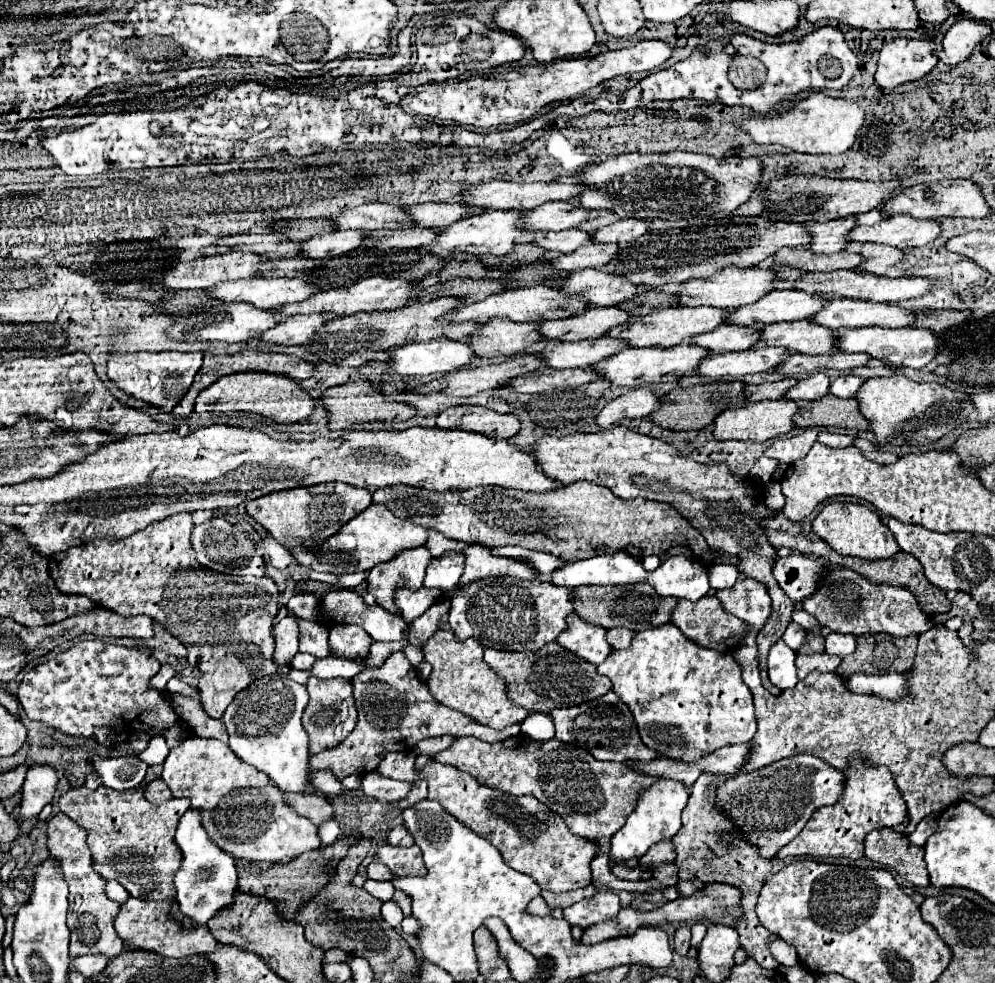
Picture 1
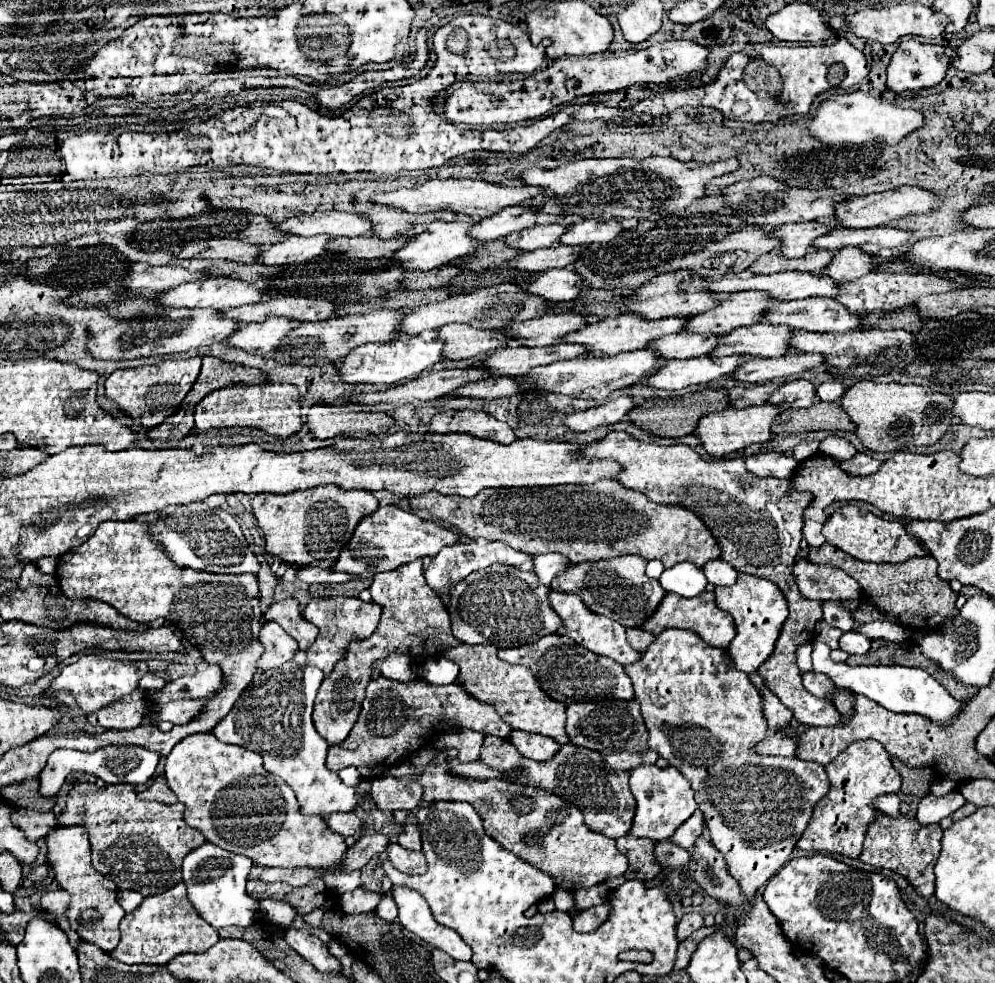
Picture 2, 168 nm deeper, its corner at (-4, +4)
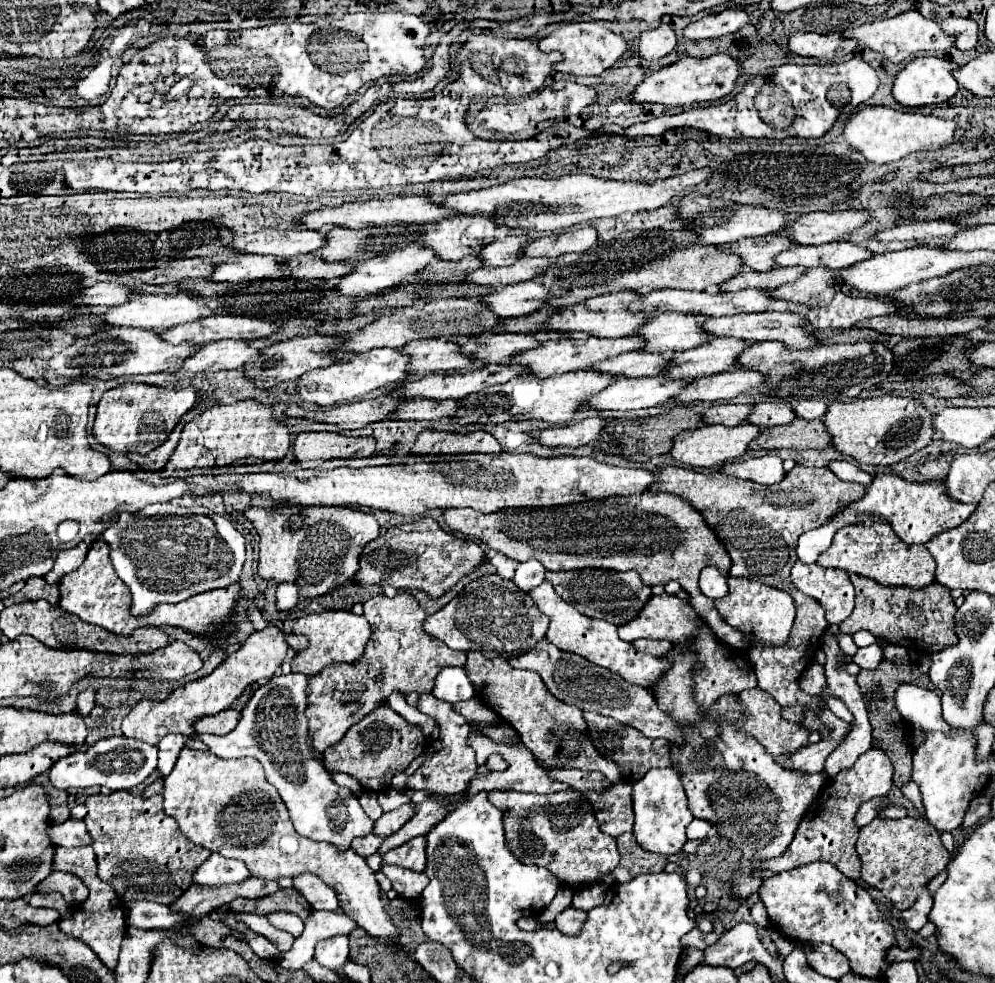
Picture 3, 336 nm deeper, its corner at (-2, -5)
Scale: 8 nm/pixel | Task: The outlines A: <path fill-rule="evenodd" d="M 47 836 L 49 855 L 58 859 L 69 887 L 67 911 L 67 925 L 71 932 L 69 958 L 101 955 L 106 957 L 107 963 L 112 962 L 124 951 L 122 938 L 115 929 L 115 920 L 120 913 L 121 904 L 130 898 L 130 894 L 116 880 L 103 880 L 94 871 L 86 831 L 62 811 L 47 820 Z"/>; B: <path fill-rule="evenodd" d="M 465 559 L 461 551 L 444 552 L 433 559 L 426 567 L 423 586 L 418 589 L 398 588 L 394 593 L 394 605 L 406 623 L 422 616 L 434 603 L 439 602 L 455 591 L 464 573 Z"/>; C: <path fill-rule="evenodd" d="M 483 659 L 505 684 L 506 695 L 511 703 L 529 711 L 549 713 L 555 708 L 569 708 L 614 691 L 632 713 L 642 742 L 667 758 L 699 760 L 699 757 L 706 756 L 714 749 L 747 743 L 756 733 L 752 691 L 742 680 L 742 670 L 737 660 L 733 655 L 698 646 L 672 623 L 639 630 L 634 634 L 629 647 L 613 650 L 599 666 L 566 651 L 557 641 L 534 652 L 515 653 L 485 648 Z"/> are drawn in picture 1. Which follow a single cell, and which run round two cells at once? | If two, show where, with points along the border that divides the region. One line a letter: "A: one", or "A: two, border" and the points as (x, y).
A: two, border (104, 880), (102, 887), (105, 893), (120, 905)
B: two, border (423, 586), (439, 588), (448, 595)
C: two, border (597, 666), (596, 670), (610, 680), (611, 690)

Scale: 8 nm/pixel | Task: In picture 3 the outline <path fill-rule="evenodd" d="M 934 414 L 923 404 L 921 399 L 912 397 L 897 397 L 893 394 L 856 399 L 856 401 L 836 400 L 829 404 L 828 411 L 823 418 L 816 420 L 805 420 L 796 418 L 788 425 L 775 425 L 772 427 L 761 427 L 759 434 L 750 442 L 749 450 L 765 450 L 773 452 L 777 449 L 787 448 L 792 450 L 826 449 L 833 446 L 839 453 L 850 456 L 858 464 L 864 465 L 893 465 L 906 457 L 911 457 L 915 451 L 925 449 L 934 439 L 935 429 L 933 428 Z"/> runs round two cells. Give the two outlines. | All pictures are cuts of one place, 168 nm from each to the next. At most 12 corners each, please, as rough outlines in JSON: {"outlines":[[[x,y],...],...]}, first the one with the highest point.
{"outlines":[[[921,399],[833,401],[837,452],[888,466],[932,442]],[[822,418],[761,427],[749,450],[833,446]]]}

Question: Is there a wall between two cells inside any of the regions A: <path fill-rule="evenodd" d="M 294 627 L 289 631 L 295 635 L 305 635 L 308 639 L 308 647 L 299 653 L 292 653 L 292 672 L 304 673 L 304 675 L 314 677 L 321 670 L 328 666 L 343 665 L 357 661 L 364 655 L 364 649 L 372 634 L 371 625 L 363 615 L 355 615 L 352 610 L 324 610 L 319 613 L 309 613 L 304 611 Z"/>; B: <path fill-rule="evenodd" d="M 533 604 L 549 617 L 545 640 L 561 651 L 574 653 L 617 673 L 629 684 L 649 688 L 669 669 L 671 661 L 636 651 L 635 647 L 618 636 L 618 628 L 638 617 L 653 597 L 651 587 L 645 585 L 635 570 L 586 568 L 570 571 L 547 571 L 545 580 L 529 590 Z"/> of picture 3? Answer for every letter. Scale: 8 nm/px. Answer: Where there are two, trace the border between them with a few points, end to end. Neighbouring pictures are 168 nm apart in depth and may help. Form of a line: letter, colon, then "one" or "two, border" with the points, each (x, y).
A: one
B: two, border (544, 580), (547, 580), (558, 594), (584, 615), (607, 620), (616, 628)

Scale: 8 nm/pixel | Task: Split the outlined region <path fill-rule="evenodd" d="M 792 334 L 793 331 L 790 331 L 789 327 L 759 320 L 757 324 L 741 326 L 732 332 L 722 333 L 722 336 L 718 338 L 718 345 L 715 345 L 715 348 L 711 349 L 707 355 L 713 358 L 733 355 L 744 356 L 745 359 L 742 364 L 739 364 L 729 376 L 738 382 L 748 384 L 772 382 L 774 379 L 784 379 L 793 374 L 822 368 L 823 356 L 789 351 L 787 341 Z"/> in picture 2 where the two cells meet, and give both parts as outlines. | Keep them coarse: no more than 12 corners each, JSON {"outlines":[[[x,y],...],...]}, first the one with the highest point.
{"outlines":[[[759,320],[722,333],[707,355],[777,358],[789,327]],[[789,351],[745,357],[729,376],[758,384],[822,368],[823,356]]]}

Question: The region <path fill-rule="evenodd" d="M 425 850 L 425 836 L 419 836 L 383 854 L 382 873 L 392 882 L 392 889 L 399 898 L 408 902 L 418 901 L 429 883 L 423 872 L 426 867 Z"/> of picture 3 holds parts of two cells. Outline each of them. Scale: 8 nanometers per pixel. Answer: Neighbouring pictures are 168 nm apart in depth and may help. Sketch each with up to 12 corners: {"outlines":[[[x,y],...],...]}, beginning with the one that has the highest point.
{"outlines":[[[425,836],[383,854],[383,864],[423,872]],[[383,864],[399,898],[418,901],[428,885],[424,872]]]}

